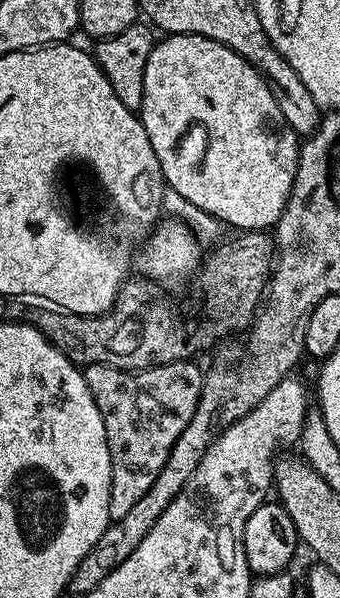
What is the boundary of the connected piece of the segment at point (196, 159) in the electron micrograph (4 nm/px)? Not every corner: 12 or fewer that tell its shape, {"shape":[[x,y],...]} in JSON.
{"shape":[[159,37],[140,117],[169,189],[277,227],[300,138],[264,75]]}

